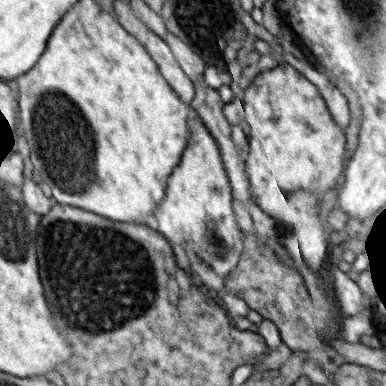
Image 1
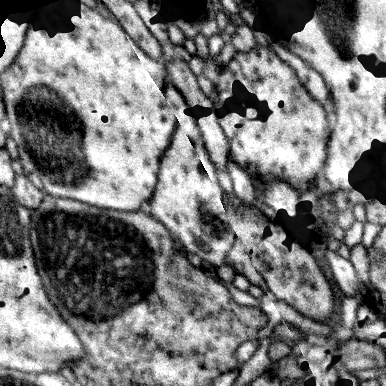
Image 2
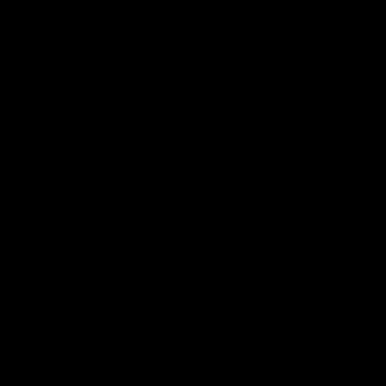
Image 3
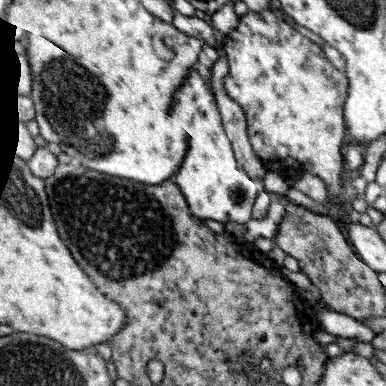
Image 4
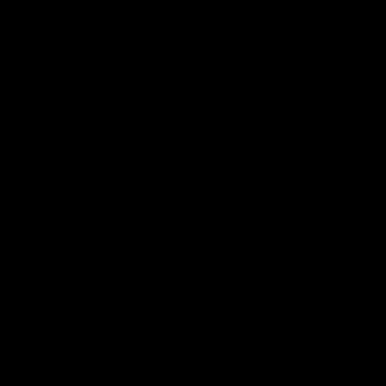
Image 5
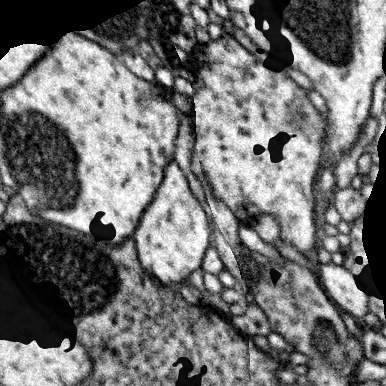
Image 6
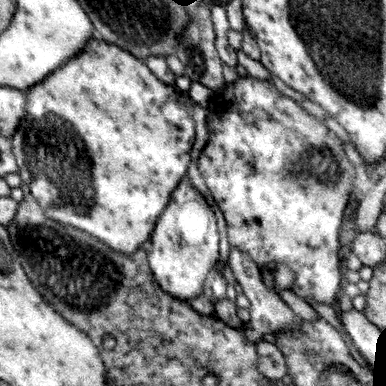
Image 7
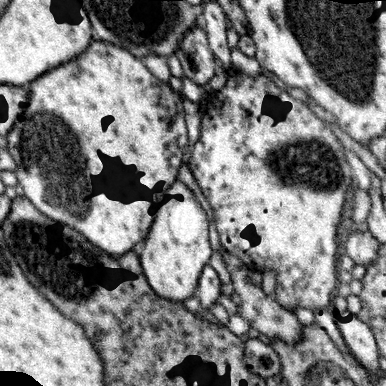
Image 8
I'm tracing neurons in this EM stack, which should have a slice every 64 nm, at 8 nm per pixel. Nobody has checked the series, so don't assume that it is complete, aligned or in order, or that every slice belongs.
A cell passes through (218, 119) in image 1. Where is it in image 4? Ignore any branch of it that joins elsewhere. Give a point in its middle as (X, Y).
(232, 117)

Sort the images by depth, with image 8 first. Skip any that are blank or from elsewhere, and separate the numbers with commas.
8, 7, 6, 4, 2, 1

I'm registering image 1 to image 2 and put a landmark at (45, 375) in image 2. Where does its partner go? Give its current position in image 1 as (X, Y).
(38, 382)

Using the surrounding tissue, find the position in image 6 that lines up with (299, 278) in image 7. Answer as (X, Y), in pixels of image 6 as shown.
(280, 235)

